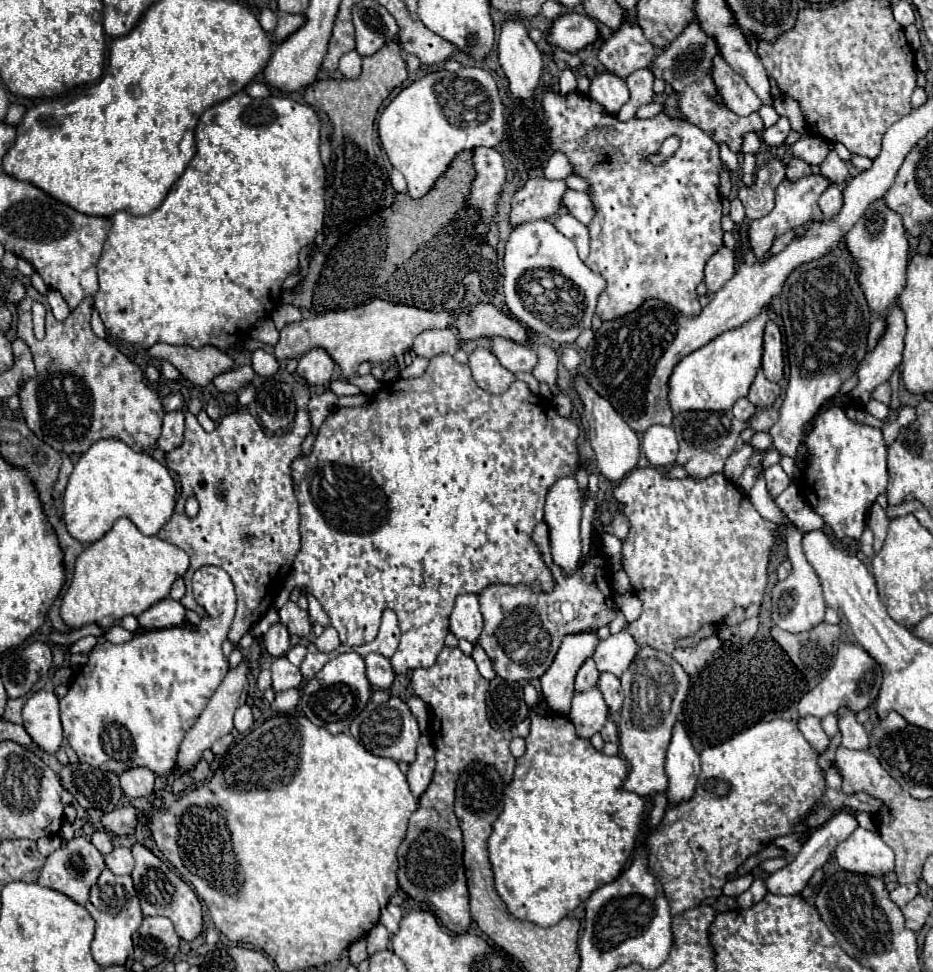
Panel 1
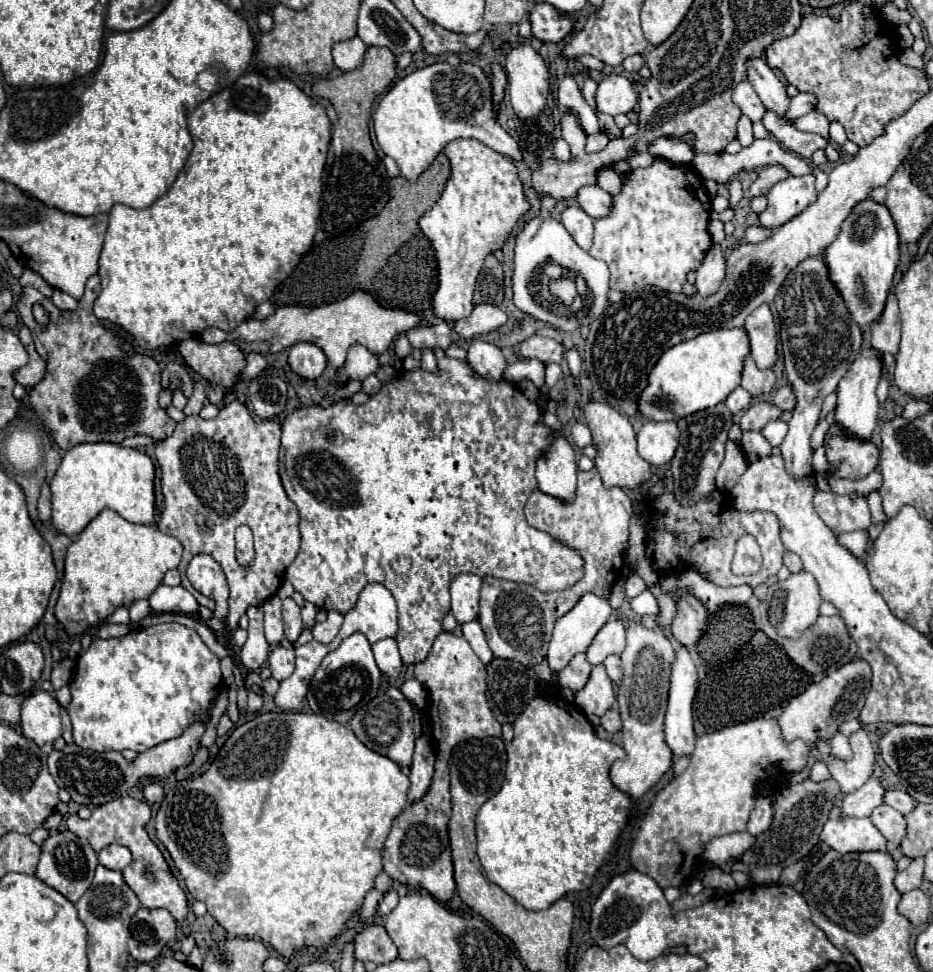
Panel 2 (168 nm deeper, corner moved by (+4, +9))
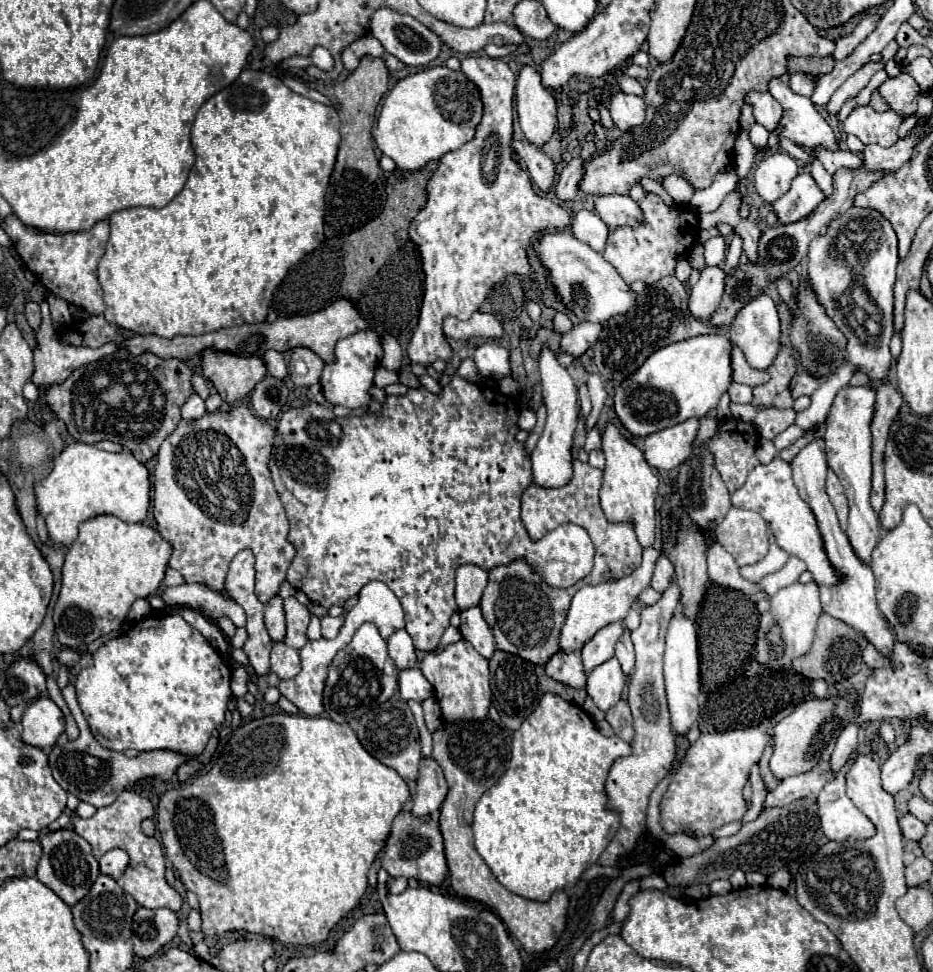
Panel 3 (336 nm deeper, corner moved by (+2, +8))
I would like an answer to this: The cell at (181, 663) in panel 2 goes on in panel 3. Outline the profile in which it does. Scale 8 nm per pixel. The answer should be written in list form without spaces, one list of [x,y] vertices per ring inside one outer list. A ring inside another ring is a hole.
[[[146,617],[128,633],[98,647],[92,655],[92,665],[78,673],[76,695],[88,727],[100,745],[114,747],[114,751],[172,749],[194,757],[204,751],[212,731],[224,721],[232,695],[230,669],[204,635],[182,617]]]

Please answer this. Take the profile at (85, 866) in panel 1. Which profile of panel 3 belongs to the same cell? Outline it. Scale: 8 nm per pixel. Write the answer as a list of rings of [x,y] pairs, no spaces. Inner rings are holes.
[[[60,829],[52,833],[44,831],[40,835],[40,845],[42,845],[42,857],[38,863],[38,879],[46,887],[50,887],[64,903],[68,903],[70,907],[76,905],[90,891],[92,883],[100,875],[98,861],[92,855],[90,843],[72,829]]]

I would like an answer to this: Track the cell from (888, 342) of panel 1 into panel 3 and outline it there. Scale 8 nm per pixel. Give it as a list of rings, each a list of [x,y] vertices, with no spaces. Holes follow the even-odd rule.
[[[846,385],[836,393],[830,415],[826,419],[826,461],[828,467],[836,473],[840,483],[846,489],[850,503],[850,519],[848,519],[848,539],[856,549],[856,555],[862,561],[870,563],[870,553],[878,543],[880,525],[878,517],[870,505],[870,479],[872,479],[872,433],[870,423],[876,409],[876,389],[868,385]]]

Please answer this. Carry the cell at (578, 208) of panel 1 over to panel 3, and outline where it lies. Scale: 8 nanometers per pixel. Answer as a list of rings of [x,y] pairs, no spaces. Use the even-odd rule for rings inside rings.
[[[600,195],[594,201],[594,213],[610,229],[618,225],[636,225],[640,221],[640,209],[628,195]]]

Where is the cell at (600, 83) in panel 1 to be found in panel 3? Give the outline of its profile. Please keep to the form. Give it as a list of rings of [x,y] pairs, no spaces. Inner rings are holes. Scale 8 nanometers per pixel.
[[[618,91],[608,101],[608,111],[612,115],[612,121],[618,129],[628,131],[644,121],[646,105],[644,99],[638,95],[628,95],[624,91]]]

